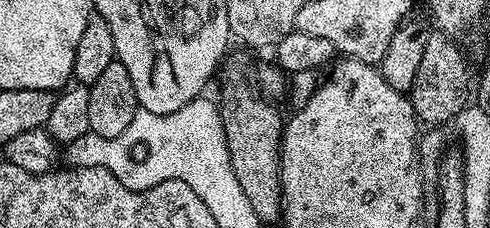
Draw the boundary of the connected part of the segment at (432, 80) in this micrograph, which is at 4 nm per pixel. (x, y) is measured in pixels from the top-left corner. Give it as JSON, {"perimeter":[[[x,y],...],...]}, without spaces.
{"perimeter":[[[432,32],[428,44],[424,44],[424,56],[420,59],[420,68],[416,80],[408,91],[408,97],[419,123],[438,128],[441,122],[453,123],[461,110],[466,109],[466,93],[472,90],[472,74],[466,71],[466,58],[451,35]]]}

